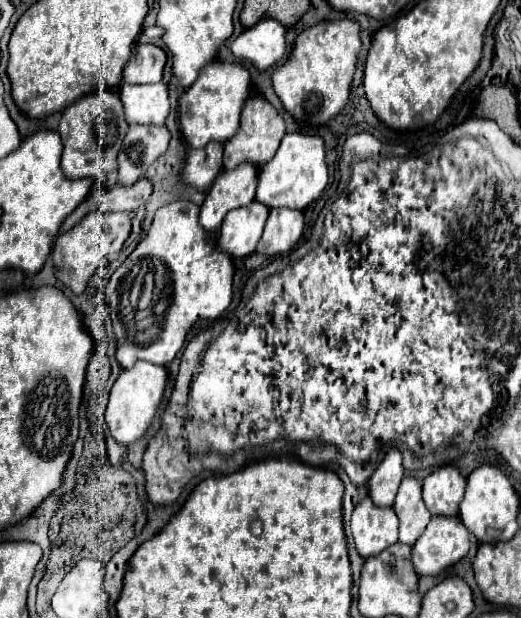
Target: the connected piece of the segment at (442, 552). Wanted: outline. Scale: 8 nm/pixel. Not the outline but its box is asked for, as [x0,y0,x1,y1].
[411,517,469,577]

